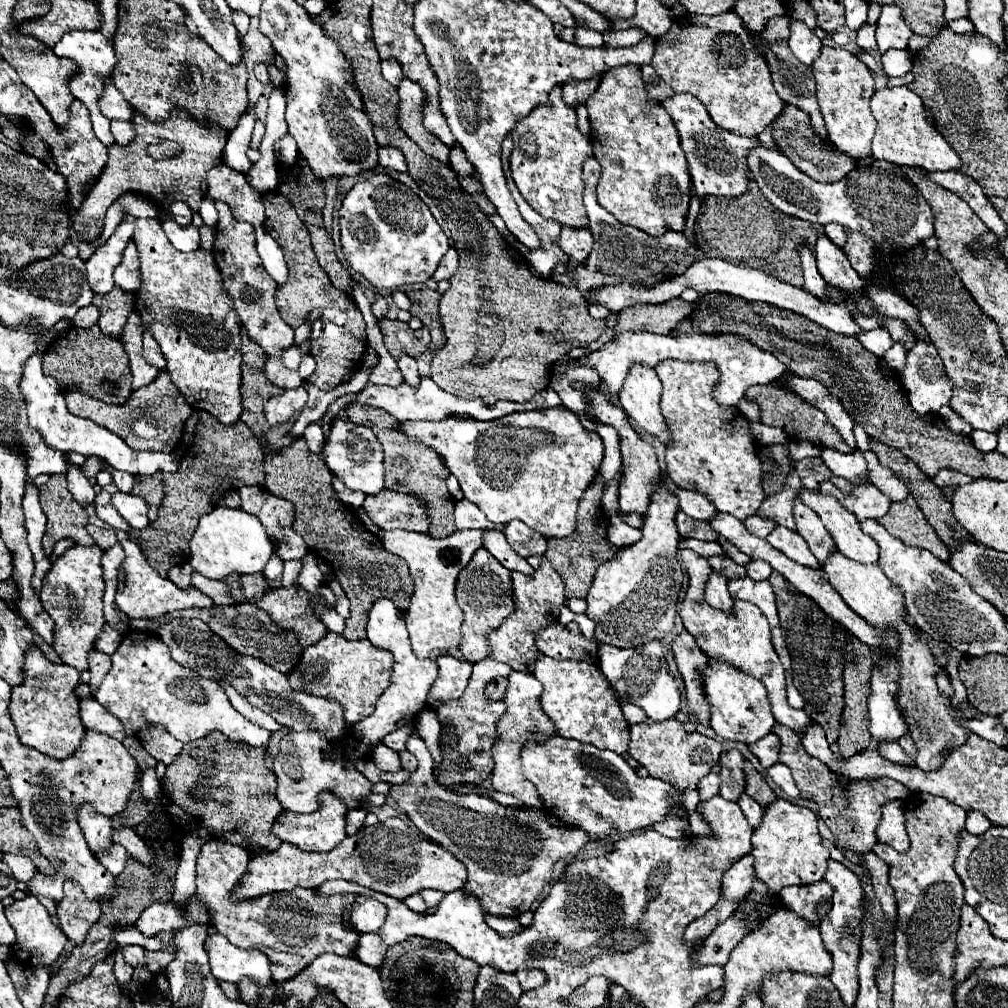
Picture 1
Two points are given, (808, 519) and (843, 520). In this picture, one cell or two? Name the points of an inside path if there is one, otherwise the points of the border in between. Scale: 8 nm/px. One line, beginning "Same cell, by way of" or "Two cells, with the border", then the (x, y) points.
Two cells, with the border (798, 496), (808, 508), (811, 508), (820, 516), (826, 530), (832, 535), (833, 541), (836, 543), (837, 551)

